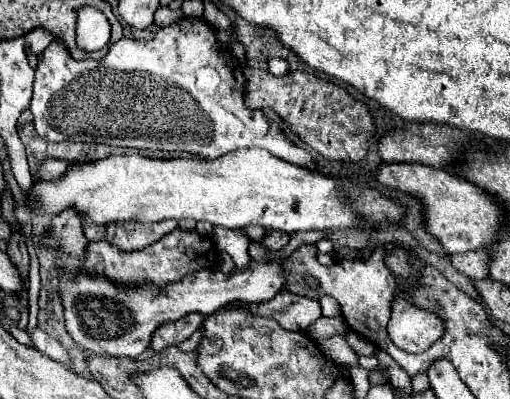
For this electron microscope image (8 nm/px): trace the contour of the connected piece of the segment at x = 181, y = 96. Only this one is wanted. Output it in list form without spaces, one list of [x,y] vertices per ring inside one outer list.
[[[185,17],[169,27],[159,29],[153,41],[123,37],[101,61],[77,61],[69,55],[61,41],[53,41],[43,51],[41,63],[35,67],[33,99],[29,111],[33,113],[33,125],[37,133],[47,141],[81,141],[129,149],[187,151],[203,159],[217,159],[229,151],[259,147],[267,149],[279,159],[285,159],[287,163],[317,171],[319,165],[315,159],[305,149],[283,137],[281,131],[277,131],[277,124],[265,119],[263,111],[251,111],[245,107],[243,89],[243,65],[229,53],[219,51],[213,29],[203,19]]]

